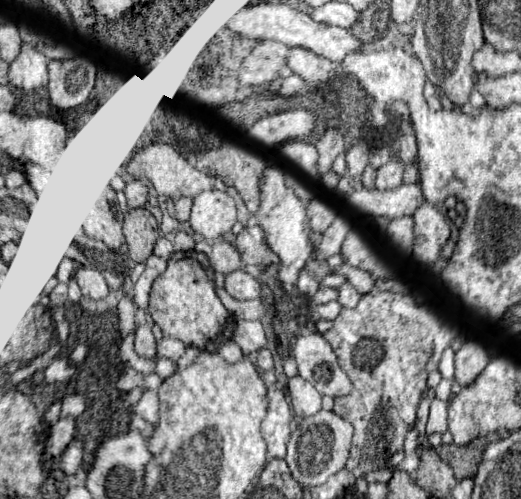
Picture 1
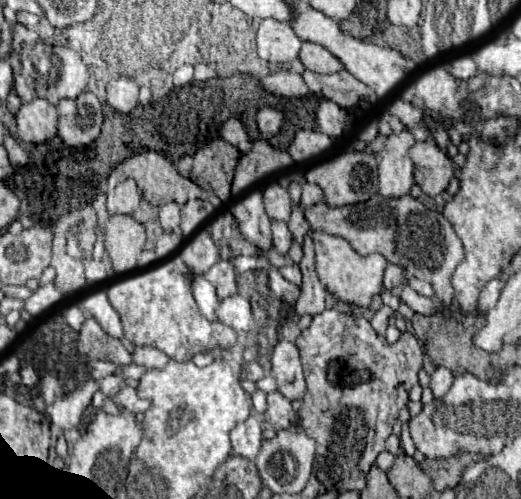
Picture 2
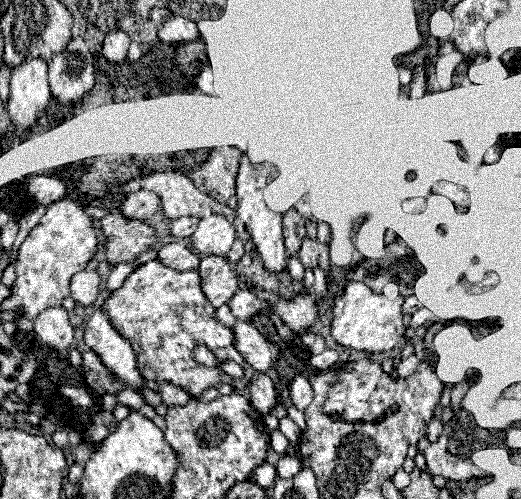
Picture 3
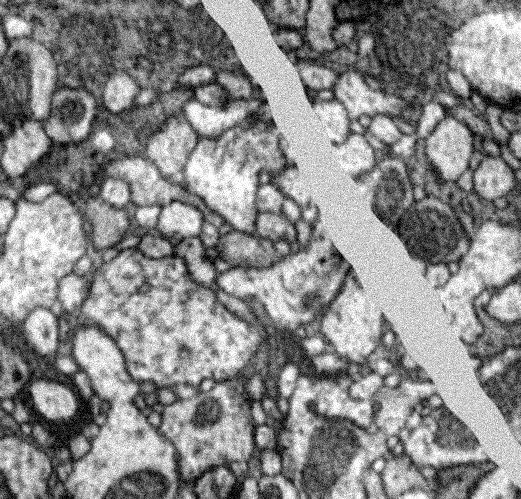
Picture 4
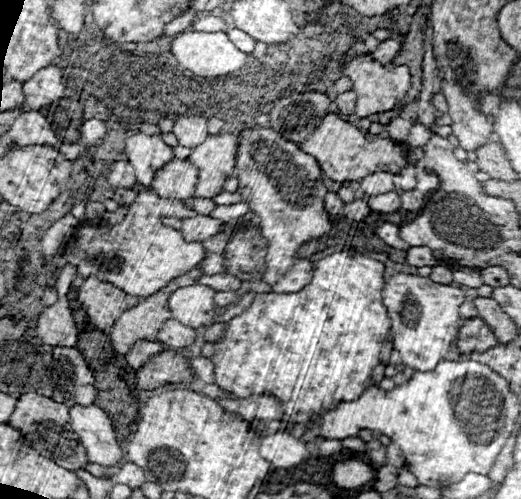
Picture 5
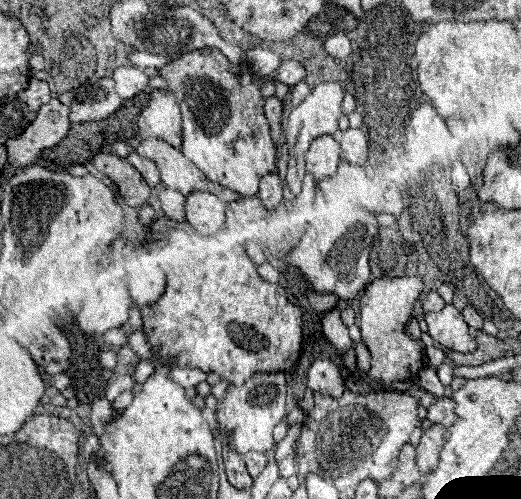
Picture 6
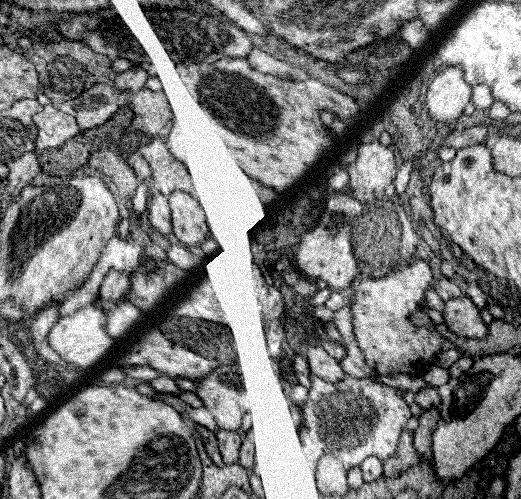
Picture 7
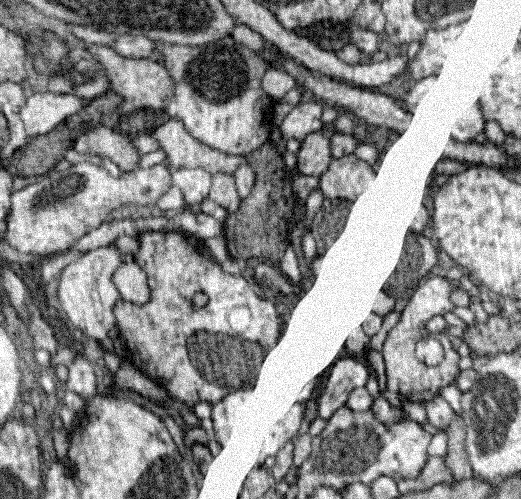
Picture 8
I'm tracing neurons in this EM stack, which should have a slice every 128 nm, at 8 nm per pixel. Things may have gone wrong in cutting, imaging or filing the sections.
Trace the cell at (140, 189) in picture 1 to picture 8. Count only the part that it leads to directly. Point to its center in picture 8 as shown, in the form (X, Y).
(148, 145)

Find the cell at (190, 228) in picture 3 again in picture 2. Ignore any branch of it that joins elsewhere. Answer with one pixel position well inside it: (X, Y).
(169, 215)

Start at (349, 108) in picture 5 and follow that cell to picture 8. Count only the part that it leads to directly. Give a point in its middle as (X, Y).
(458, 297)

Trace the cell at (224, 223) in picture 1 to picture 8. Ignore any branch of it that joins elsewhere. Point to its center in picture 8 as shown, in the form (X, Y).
(195, 185)

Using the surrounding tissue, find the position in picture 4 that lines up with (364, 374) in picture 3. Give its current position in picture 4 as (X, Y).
(343, 370)

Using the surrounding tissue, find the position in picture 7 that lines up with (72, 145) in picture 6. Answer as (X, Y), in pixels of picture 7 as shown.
(73, 152)

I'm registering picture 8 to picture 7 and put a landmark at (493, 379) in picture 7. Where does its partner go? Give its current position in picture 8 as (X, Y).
(508, 390)

